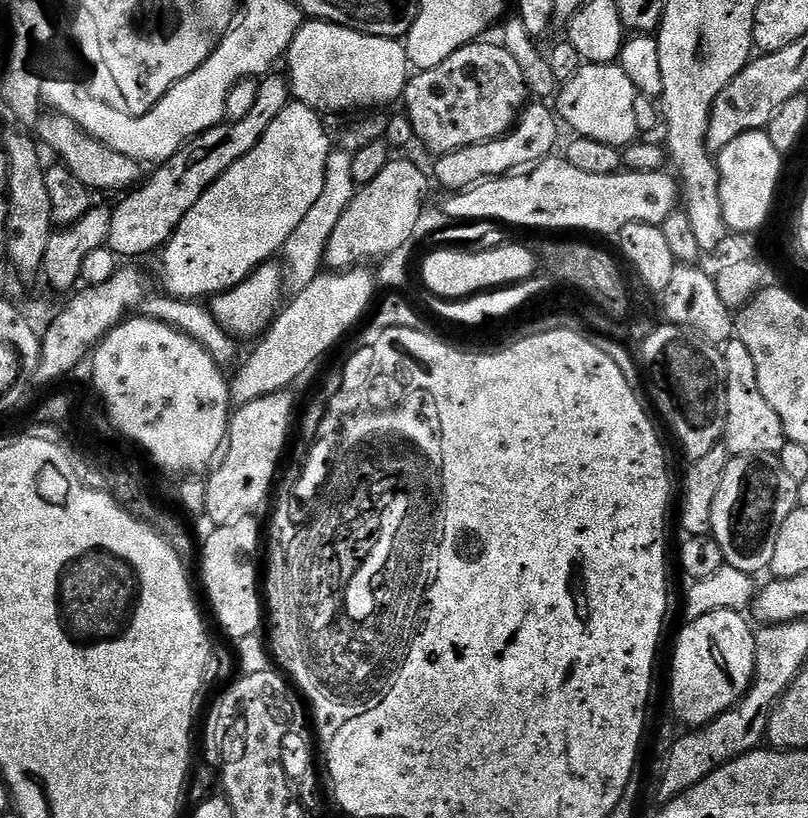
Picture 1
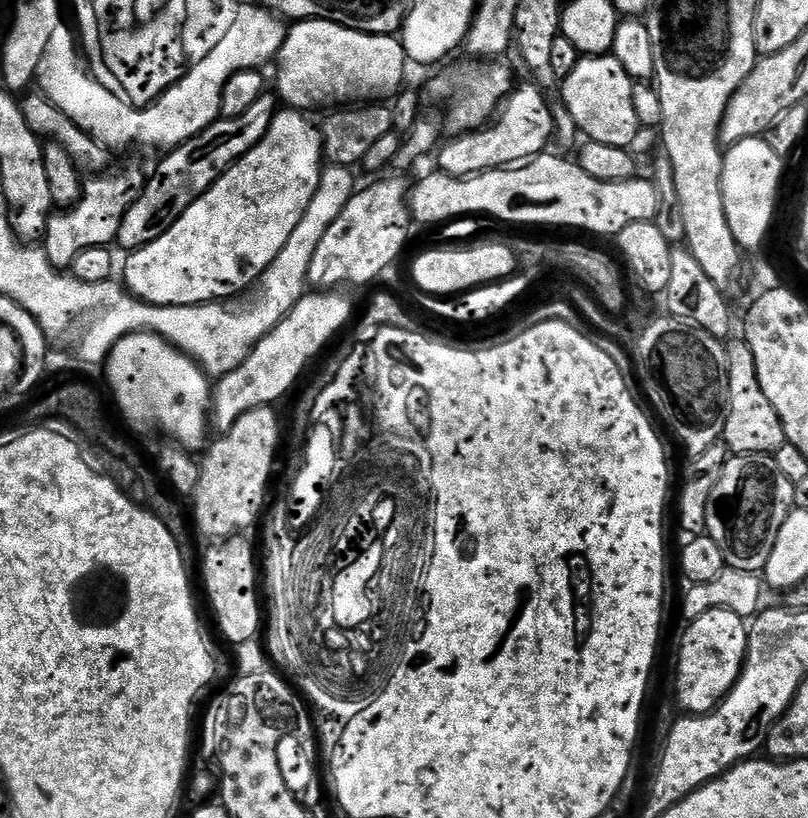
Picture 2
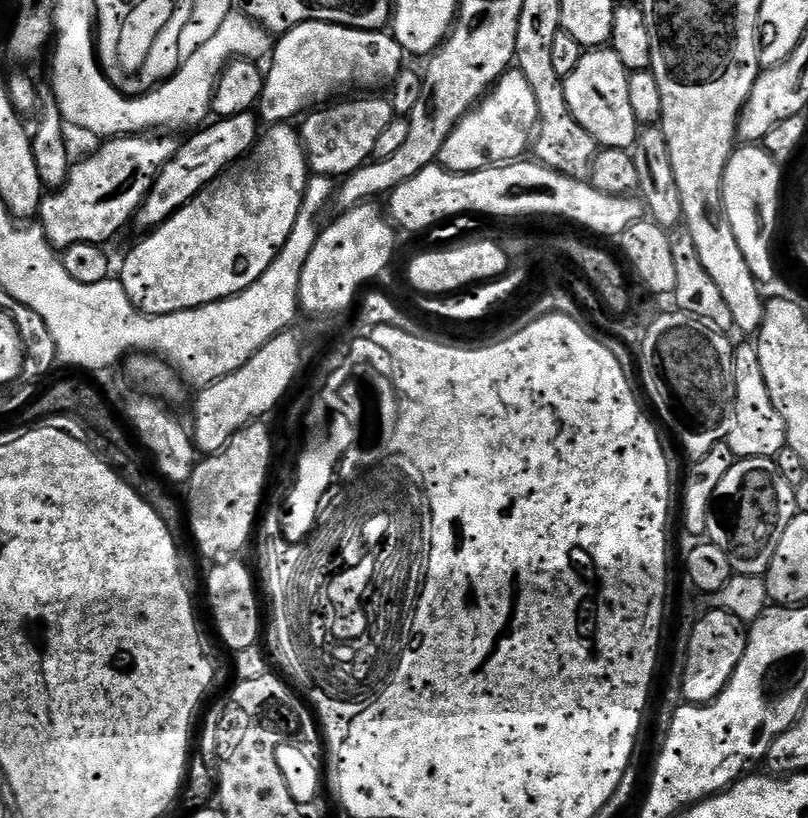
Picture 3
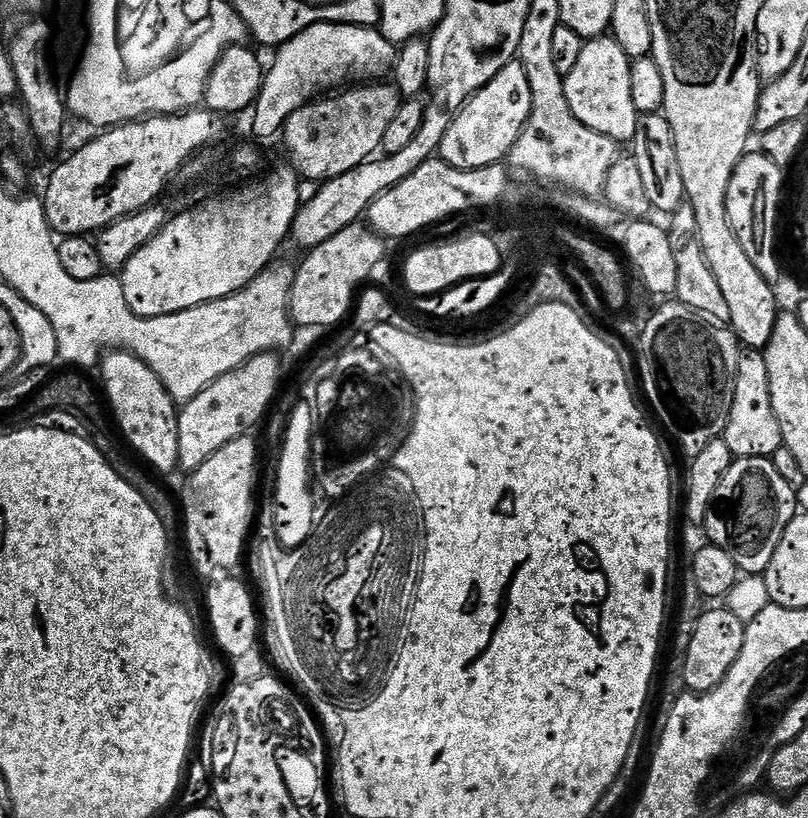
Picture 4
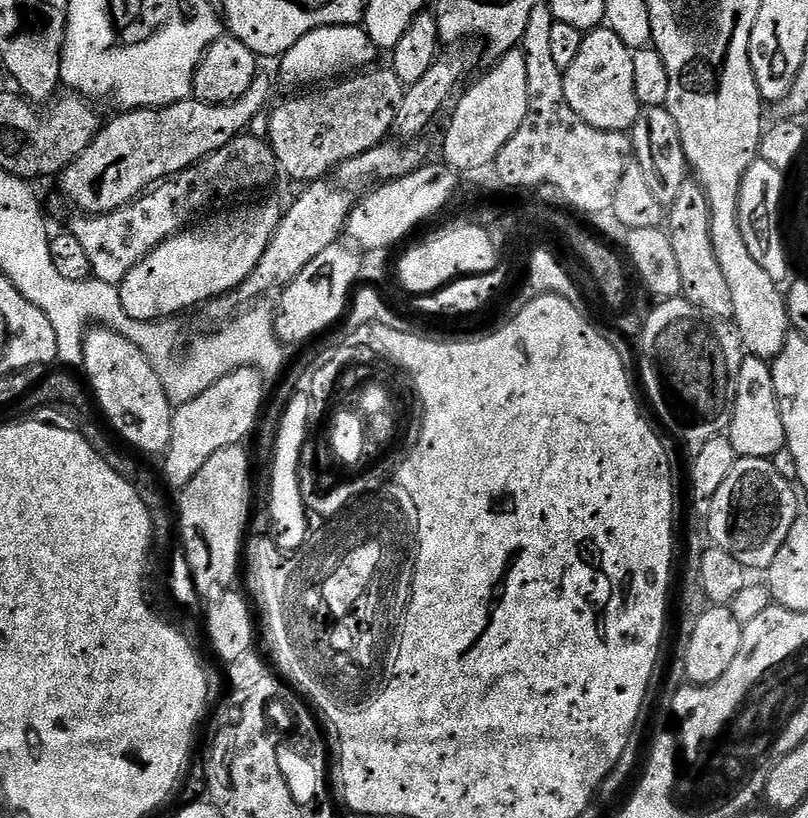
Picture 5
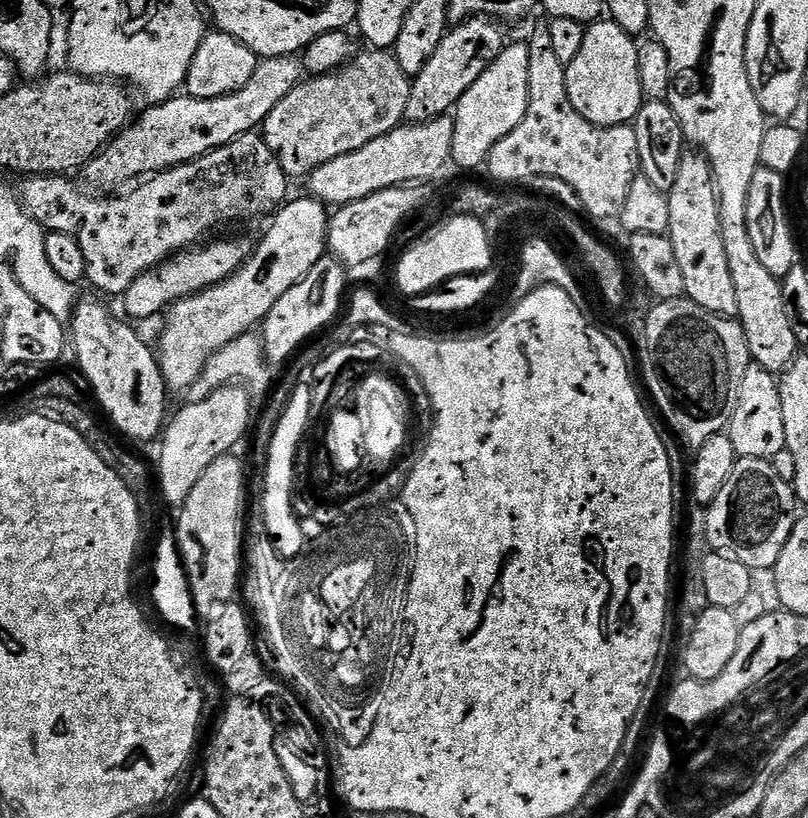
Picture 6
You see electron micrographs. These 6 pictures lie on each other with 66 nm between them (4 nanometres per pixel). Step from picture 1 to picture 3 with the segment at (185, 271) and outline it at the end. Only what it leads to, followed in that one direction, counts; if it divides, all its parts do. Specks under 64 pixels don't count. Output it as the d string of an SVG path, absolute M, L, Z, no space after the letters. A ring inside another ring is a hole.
M288 122L271 125L259 137L256 147L248 153L243 161L244 168L236 166L223 176L217 176L189 204L179 208L159 228L151 229L141 244L136 244L129 250L124 265L121 268L119 265L118 279L130 302L139 312L144 312L147 316L161 316L203 304L213 304L238 295L258 282L262 274L266 274L270 262L274 262L290 238L294 222L298 222L310 175L308 156L304 153L300 133L292 127Z

